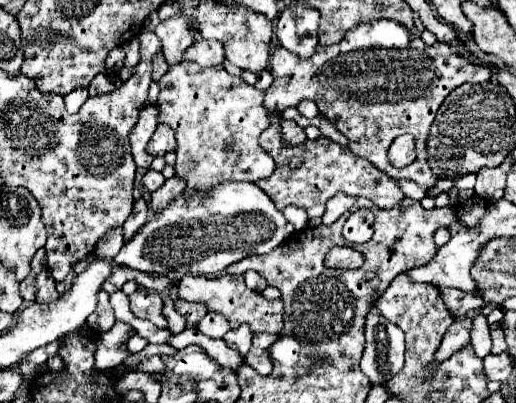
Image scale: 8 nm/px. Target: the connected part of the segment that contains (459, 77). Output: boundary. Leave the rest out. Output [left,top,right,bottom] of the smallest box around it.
[264,19,492,189]

